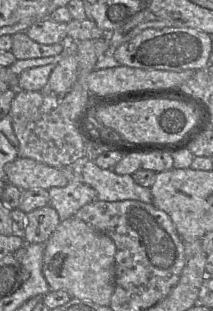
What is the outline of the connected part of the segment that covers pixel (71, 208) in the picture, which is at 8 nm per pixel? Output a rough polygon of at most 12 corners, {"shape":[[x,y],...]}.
{"shape":[[73,173],[51,187],[49,205],[60,221],[98,201],[96,190]]}

